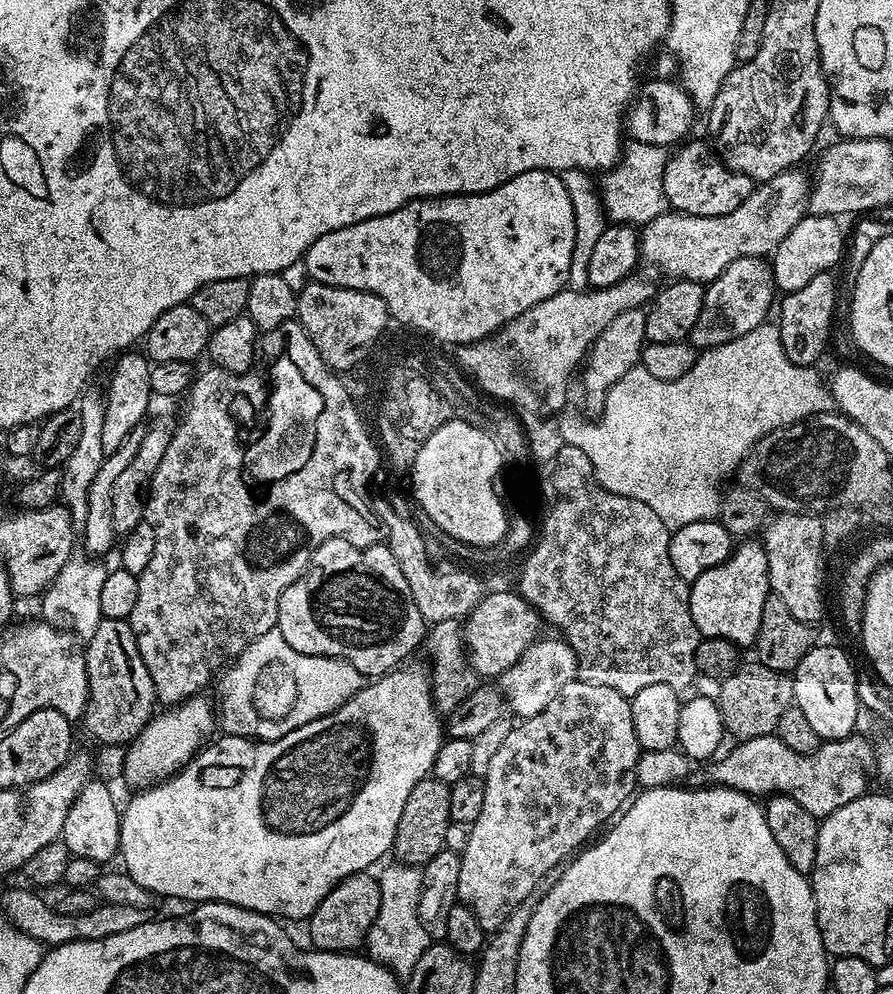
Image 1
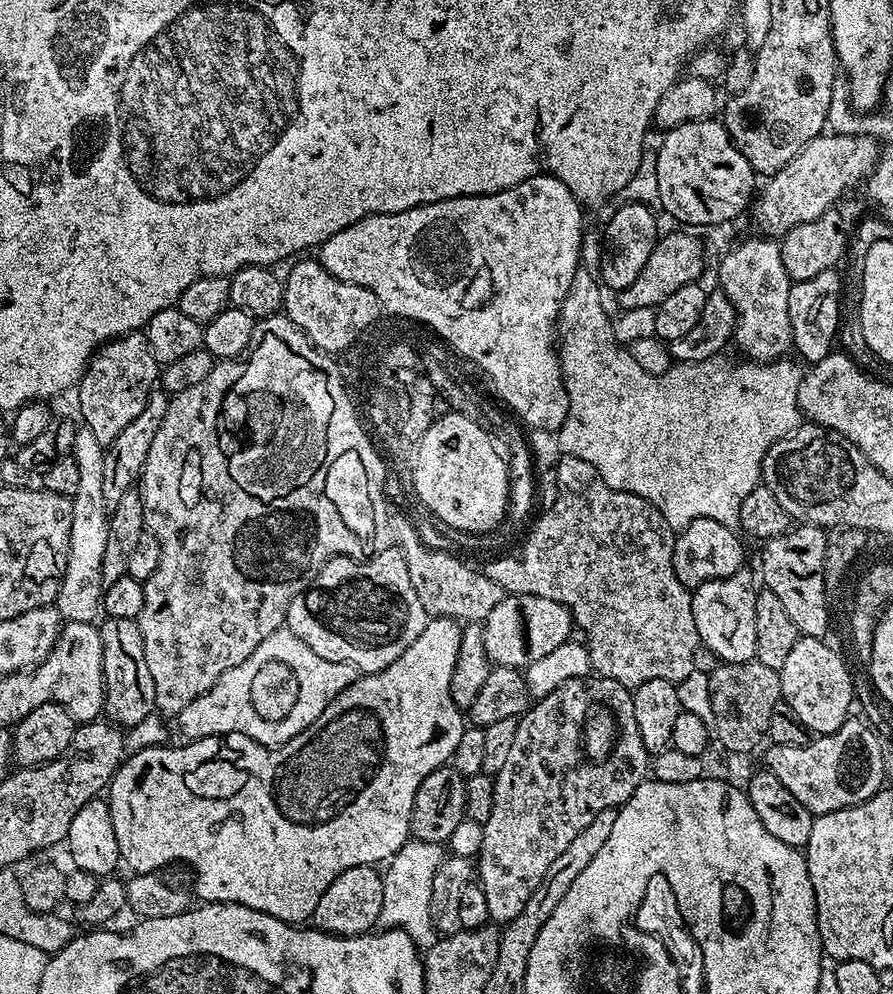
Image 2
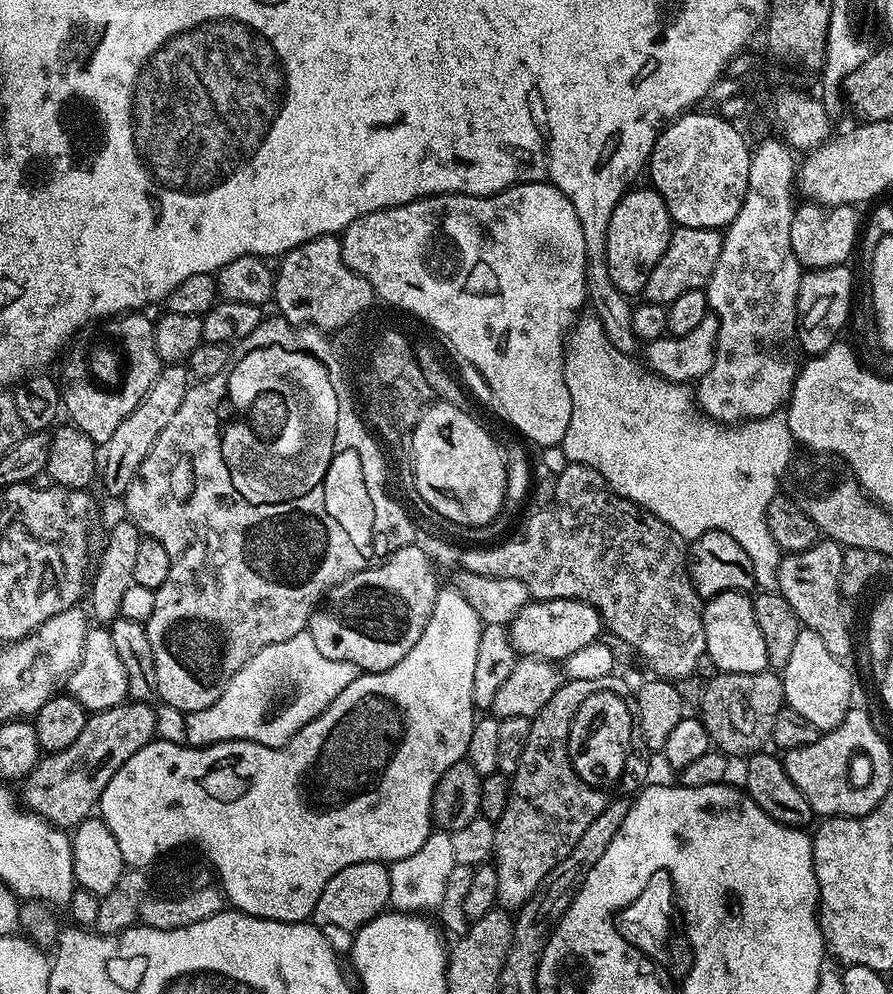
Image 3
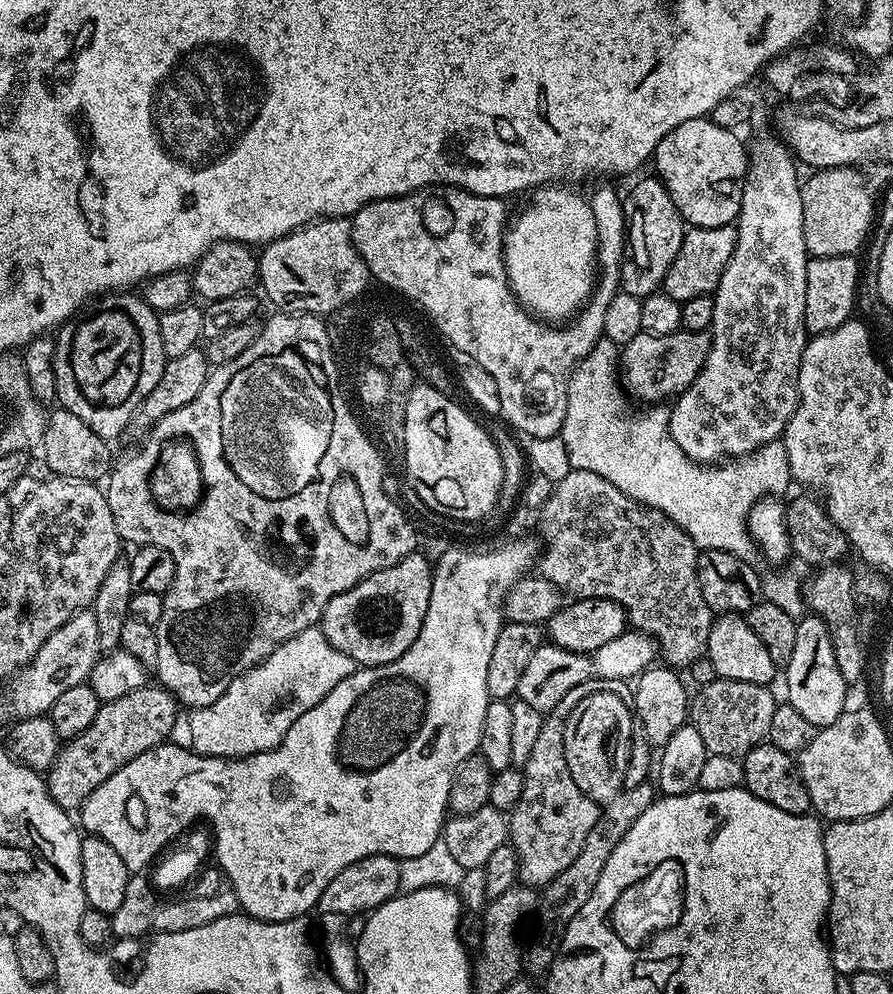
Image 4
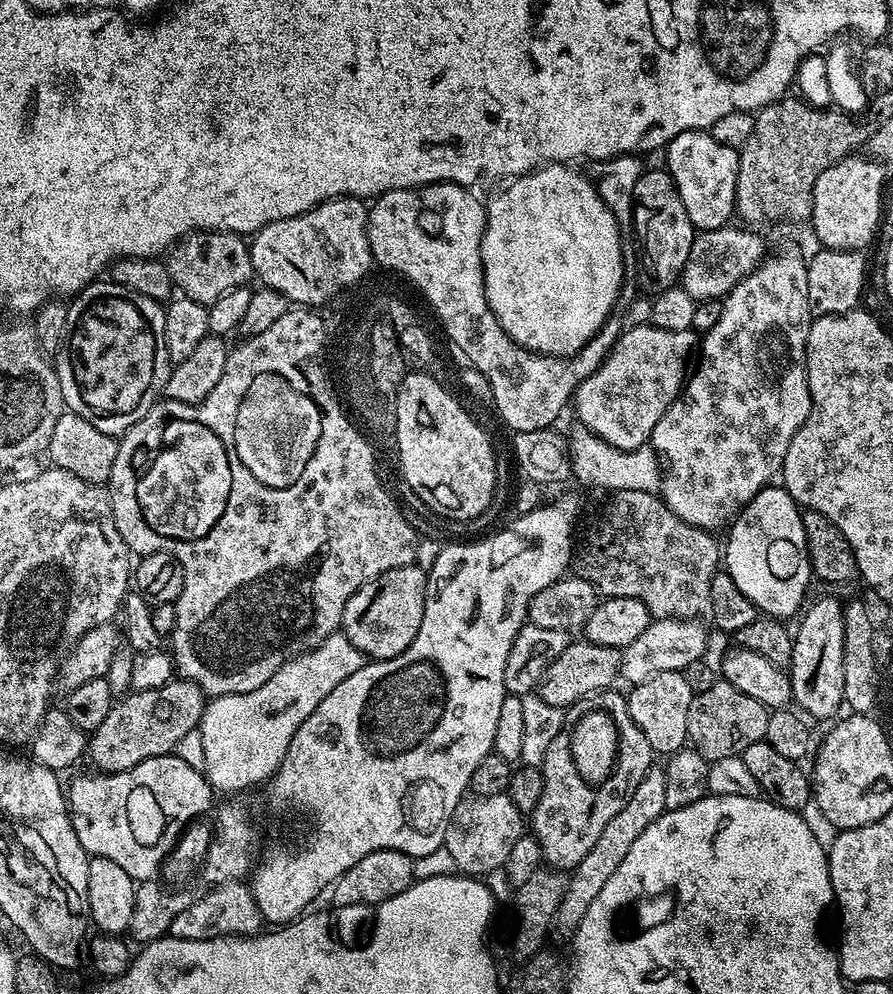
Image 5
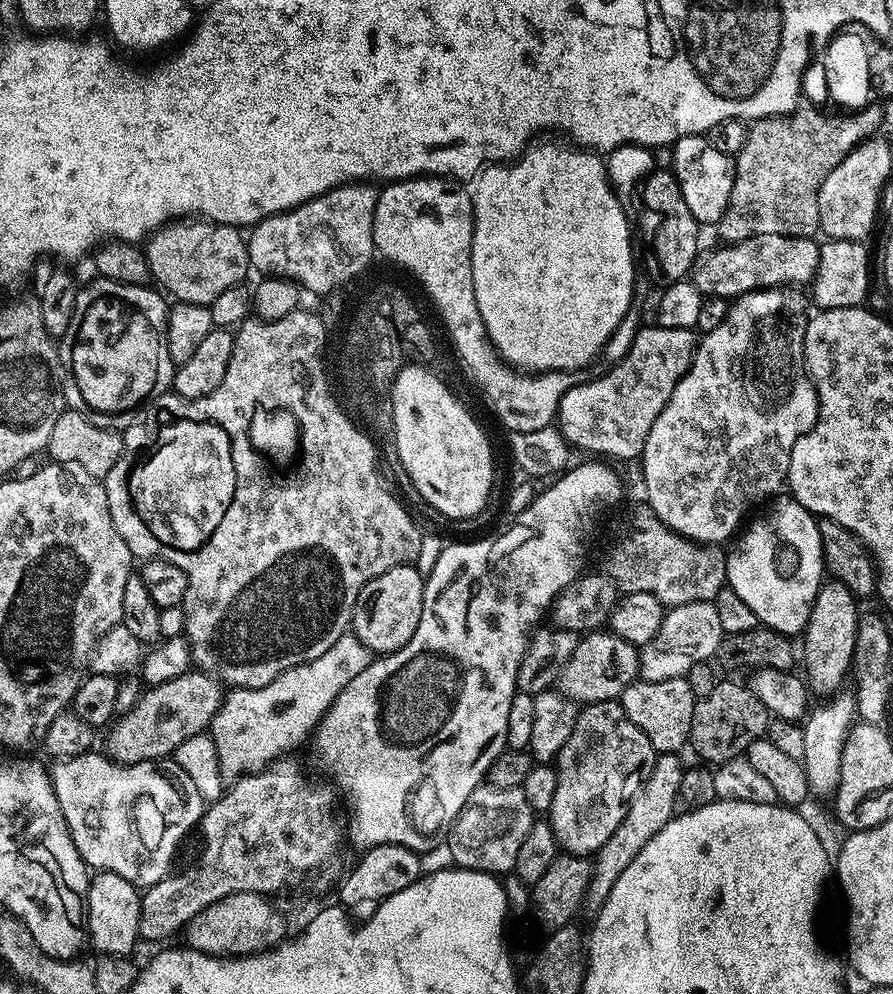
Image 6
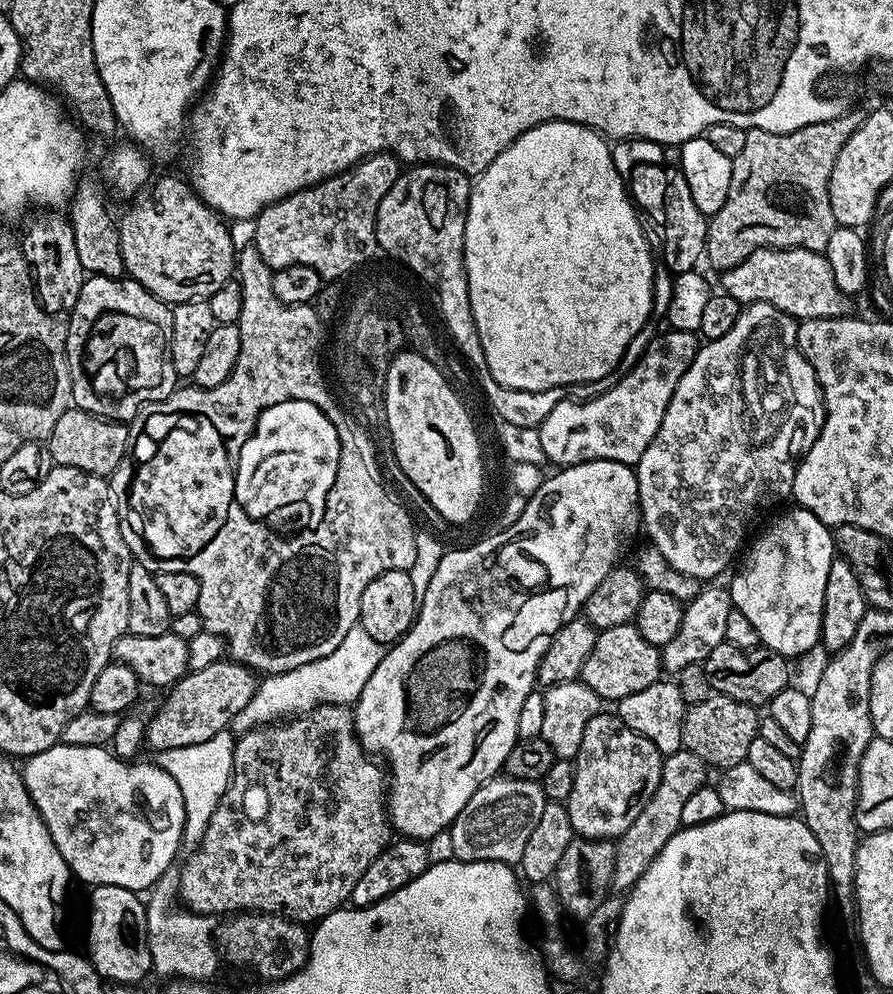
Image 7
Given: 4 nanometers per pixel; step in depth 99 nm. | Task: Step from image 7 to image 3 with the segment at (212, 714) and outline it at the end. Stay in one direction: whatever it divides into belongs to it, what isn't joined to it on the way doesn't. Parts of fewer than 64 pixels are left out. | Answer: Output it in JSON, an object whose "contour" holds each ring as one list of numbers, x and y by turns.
{"contour":[[125,702,91,713,86,726,70,746,45,755,34,771,24,777,23,807,61,830,75,829,97,811,100,795,110,778,114,778,121,766,155,736,156,709,151,703]]}

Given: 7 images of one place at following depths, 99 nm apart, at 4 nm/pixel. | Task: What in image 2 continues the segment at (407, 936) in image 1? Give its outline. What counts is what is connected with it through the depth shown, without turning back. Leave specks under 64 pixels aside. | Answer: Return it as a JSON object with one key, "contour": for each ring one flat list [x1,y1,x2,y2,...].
{"contour":[[410,840,404,844,402,850,391,857,382,874,382,909,379,910,377,925,381,929,402,929,422,952,427,951,438,939,438,933,432,924,430,897,434,876,445,855,443,847,439,844]]}

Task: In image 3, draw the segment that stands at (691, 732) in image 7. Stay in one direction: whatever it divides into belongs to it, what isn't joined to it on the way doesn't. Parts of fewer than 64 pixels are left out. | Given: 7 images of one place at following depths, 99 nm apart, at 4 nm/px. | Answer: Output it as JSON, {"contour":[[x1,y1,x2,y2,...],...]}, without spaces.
{"contour":[[765,670,758,674,722,672,705,683,698,717,719,751,732,758,747,758,771,741,774,718,778,718,783,707,784,682,775,671]]}

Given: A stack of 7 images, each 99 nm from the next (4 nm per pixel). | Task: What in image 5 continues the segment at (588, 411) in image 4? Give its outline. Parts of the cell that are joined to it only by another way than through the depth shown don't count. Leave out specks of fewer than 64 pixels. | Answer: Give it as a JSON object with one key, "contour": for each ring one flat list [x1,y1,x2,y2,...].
{"contour":[[576,426,567,437,571,475,584,484,593,484,596,488,608,488,609,493,622,490,642,490,643,492,656,492,660,487,662,464,651,447,635,448,627,452,610,446,602,438,583,426]]}

